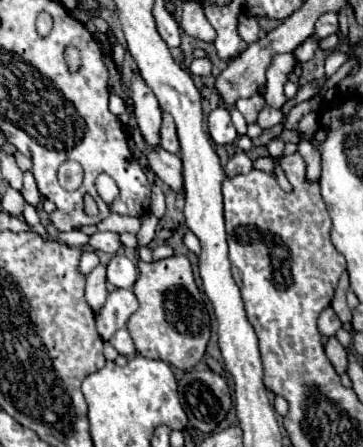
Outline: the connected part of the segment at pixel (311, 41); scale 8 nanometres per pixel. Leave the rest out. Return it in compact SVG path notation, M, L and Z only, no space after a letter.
M309 35L309 37L295 49L295 57L297 57L299 61L311 59L311 55L315 55L317 49L319 49L319 47L317 47L317 37L315 37L315 35Z

